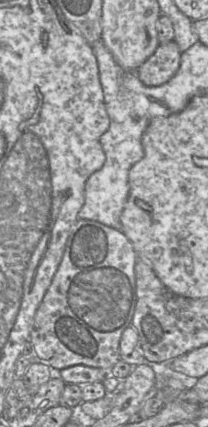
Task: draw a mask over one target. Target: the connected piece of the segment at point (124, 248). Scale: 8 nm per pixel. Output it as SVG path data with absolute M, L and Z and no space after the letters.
M77 220L74 224L60 265L35 314L29 340L36 352L35 361L51 367L51 378L60 378L60 370L74 365L85 365L107 372L121 360L120 339L124 330L132 326L137 302L137 260L131 242L121 230L93 220Z

